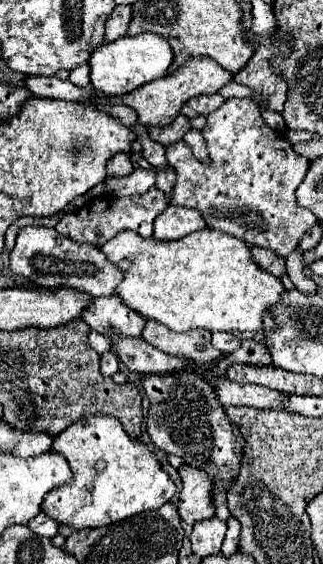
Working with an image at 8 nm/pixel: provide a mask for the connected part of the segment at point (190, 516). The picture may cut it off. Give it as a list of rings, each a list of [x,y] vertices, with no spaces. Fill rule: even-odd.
[[[182,465],[178,469],[182,479],[178,513],[184,523],[194,525],[196,521],[214,517],[214,503],[212,503],[212,483],[206,471],[198,471],[196,467]]]

